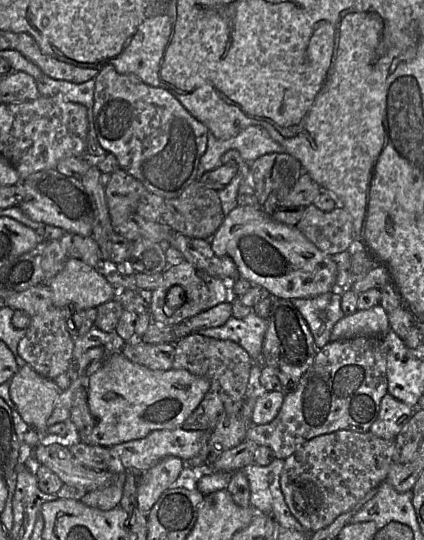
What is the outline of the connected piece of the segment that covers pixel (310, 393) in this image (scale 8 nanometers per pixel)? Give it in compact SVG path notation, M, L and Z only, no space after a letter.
M358 336L328 343L317 351L314 362L296 388L285 393L277 416L267 424L248 427L245 440L270 447L275 458L286 459L306 441L338 430L367 433L377 419L381 400L388 393L387 344L383 337Z

